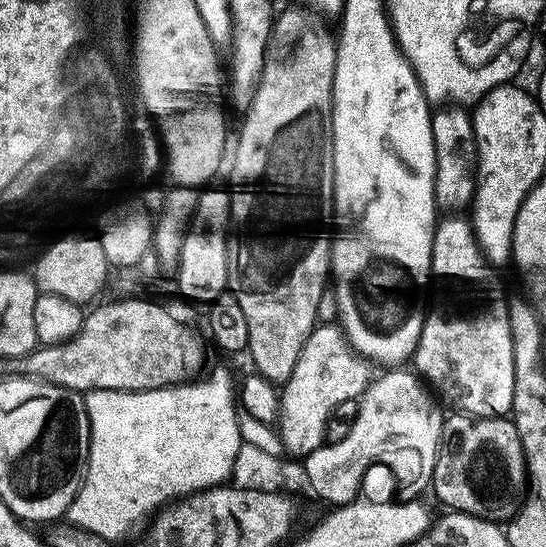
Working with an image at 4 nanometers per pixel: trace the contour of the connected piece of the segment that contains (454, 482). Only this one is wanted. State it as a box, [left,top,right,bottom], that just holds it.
[430,415,530,523]

